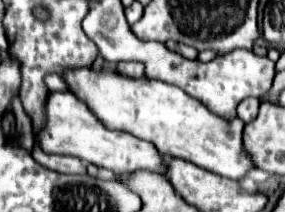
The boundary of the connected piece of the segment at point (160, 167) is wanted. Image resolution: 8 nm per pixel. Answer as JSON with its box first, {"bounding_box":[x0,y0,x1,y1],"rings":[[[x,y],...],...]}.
{"bounding_box":[40,92,166,176],"rings":[[[50,92],[46,114],[48,114],[48,126],[40,132],[40,146],[44,152],[76,156],[90,164],[108,168],[116,176],[132,174],[138,170],[150,170],[162,176],[166,174],[166,160],[160,152],[156,152],[156,146],[128,132],[106,128],[92,114],[92,110],[88,110],[86,104],[82,104],[82,100],[76,98],[72,92]]]}

